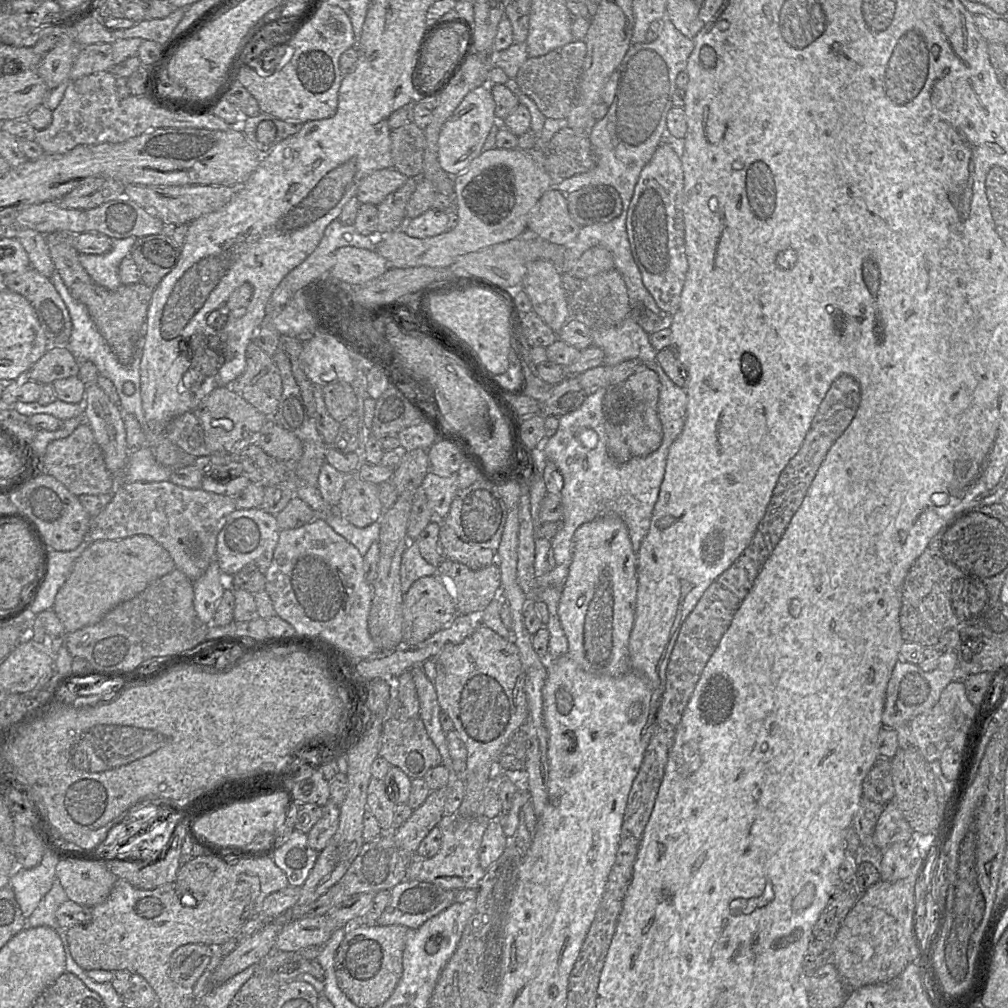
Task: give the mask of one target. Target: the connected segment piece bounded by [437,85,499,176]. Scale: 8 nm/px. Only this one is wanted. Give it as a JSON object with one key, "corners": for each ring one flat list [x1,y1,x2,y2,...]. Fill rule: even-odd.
{"corners":[[489,85,479,86,470,91,460,102,453,114,444,122,438,137,438,162,441,168,451,176,462,173,483,151,482,147,491,127,497,121,495,102]]}

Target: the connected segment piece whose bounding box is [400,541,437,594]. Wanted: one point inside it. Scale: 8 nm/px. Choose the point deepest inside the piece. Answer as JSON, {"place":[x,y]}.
{"place":[413,566]}

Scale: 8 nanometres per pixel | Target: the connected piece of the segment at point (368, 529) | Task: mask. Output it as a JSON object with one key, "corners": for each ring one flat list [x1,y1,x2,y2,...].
{"corners":[[336,507,334,510,332,510,330,513,324,514,324,515,318,515,318,516,324,516,326,522,341,536,343,536,346,540,348,540,351,544,353,544,359,552,364,556,366,552,369,550,371,544,375,541,379,541,379,534,380,534,380,519,375,521,374,523,366,526,366,527,356,527,349,522,347,522,345,519,342,518,340,514,337,513]]}

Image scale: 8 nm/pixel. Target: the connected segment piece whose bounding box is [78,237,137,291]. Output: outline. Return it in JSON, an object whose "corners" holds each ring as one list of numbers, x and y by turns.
{"corners":[[137,237,113,239,111,249,100,255,79,254,81,266,99,286,114,291,122,286,119,277,121,261,130,255]]}

